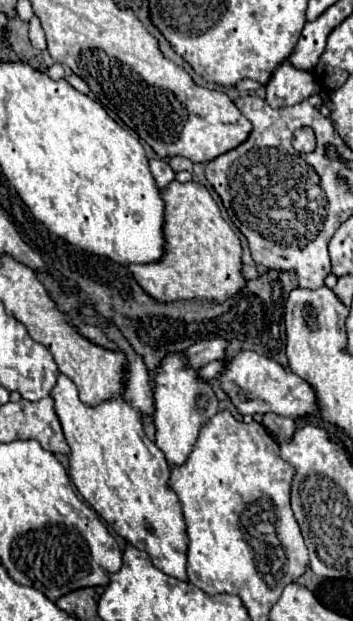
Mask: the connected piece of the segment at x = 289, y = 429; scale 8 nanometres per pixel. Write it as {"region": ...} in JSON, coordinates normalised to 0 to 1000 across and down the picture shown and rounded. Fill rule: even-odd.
{"region":[[[785,665],[745,668],[745,688],[773,700],[779,710],[819,710],[836,697],[836,678],[819,671],[796,671]]]}

